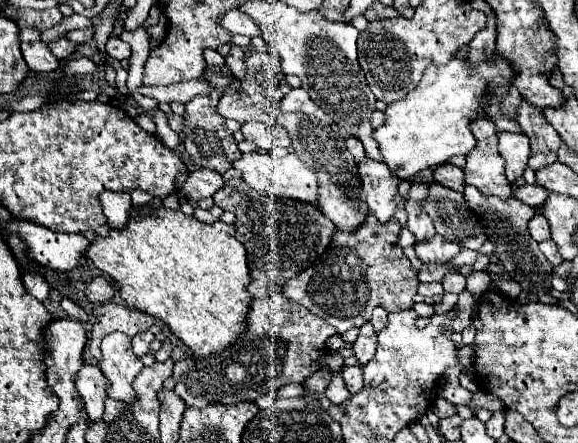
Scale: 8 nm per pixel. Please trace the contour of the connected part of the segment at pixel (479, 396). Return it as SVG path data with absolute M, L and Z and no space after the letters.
M476 391L476 393L472 395L468 407L470 407L472 411L478 411L478 409L482 409L482 407L490 407L490 411L500 411L500 409L504 409L506 405L504 405L502 399L498 399L496 395L492 395L492 393L488 393L488 391Z

